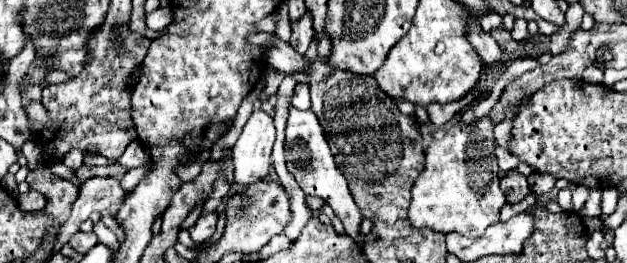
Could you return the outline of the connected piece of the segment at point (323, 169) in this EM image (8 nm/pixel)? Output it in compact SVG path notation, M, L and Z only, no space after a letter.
M296 108L290 110L290 118L288 118L288 126L286 126L286 166L288 166L288 172L296 178L298 186L306 194L320 196L322 200L326 200L328 206L334 208L336 216L344 224L346 234L352 236L358 246L362 246L364 238L358 236L360 222L362 222L360 208L356 206L356 202L348 190L346 178L338 172L338 168L334 164L334 156L332 156L330 146L326 142L324 130L322 130L322 126L312 110L296 110Z

